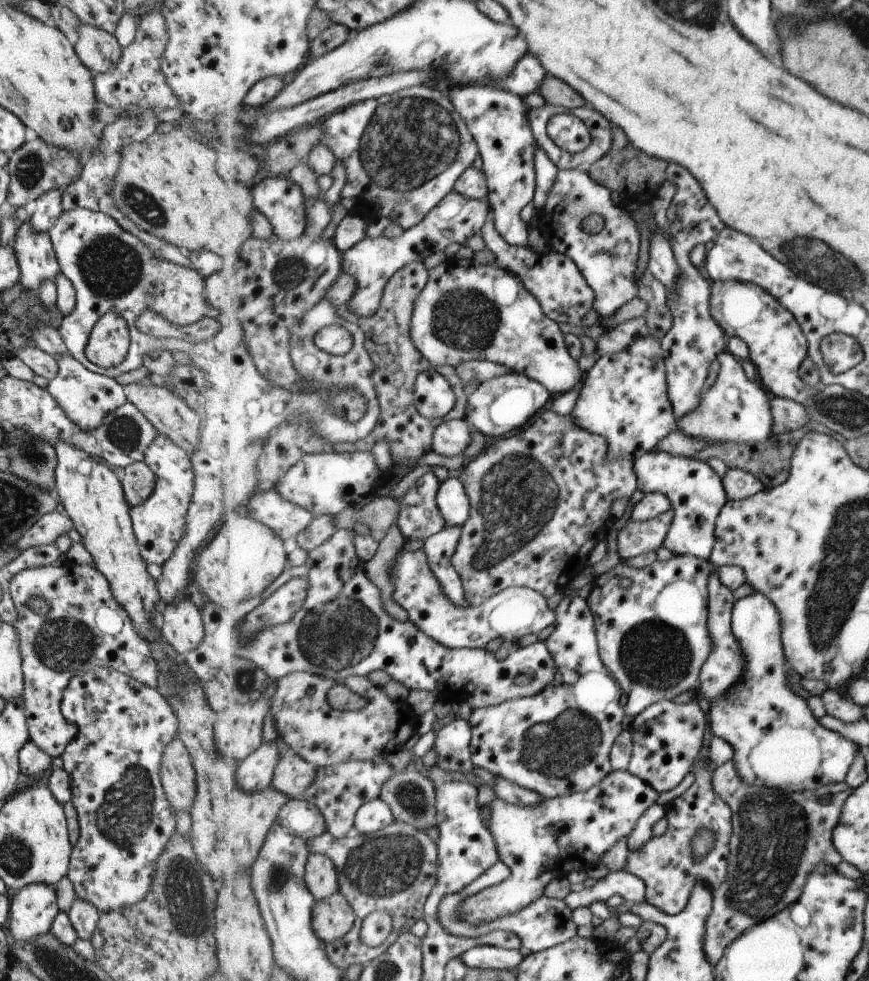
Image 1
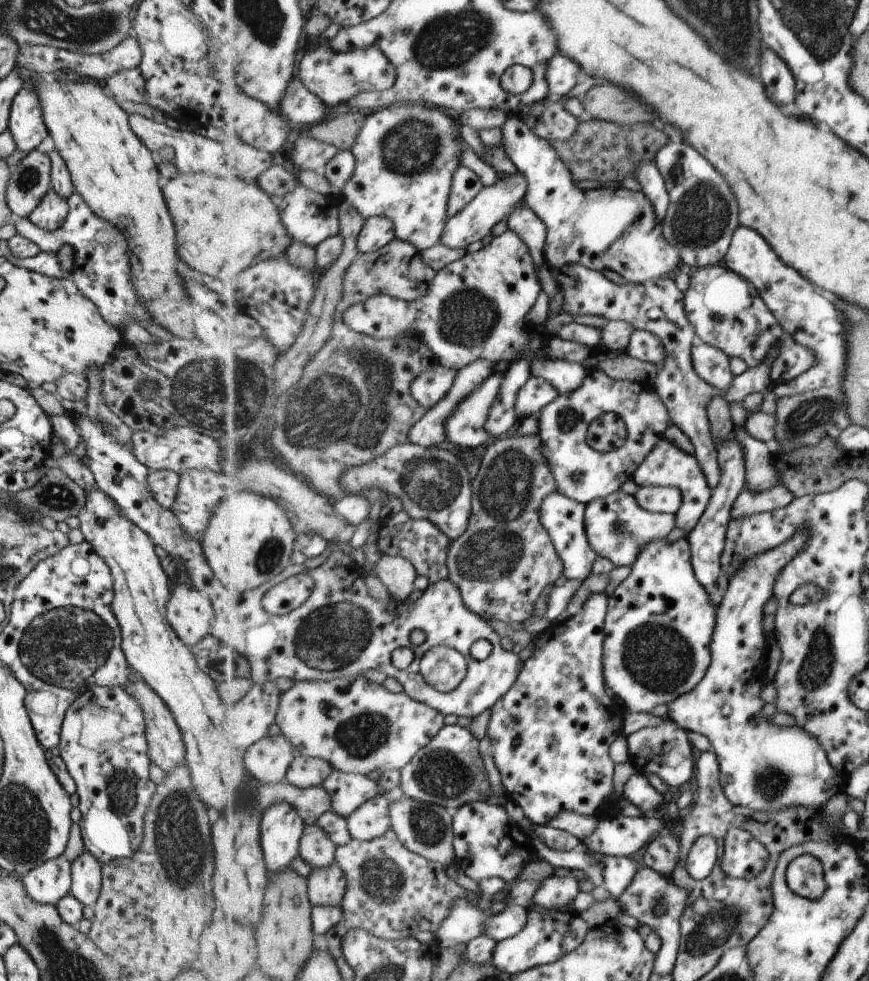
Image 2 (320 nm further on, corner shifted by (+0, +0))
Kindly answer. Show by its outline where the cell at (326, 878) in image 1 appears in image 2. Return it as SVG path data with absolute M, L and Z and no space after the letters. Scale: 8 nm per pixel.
M307 825L300 842L300 856L314 868L325 868L336 862L337 846L321 825Z

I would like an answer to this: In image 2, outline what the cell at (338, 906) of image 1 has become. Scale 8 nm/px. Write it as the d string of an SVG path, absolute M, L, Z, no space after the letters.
M335 862L325 868L312 869L308 887L313 907L337 906L344 902L348 879L341 865Z

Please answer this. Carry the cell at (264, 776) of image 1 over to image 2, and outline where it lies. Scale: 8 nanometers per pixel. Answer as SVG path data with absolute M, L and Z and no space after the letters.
M280 732L263 737L245 750L244 765L261 784L274 785L285 781L296 758L297 750L293 743Z

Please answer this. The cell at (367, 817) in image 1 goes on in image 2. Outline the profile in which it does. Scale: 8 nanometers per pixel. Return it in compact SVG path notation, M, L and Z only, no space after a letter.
M377 796L362 804L347 819L353 839L375 840L392 828L390 802L385 796Z

